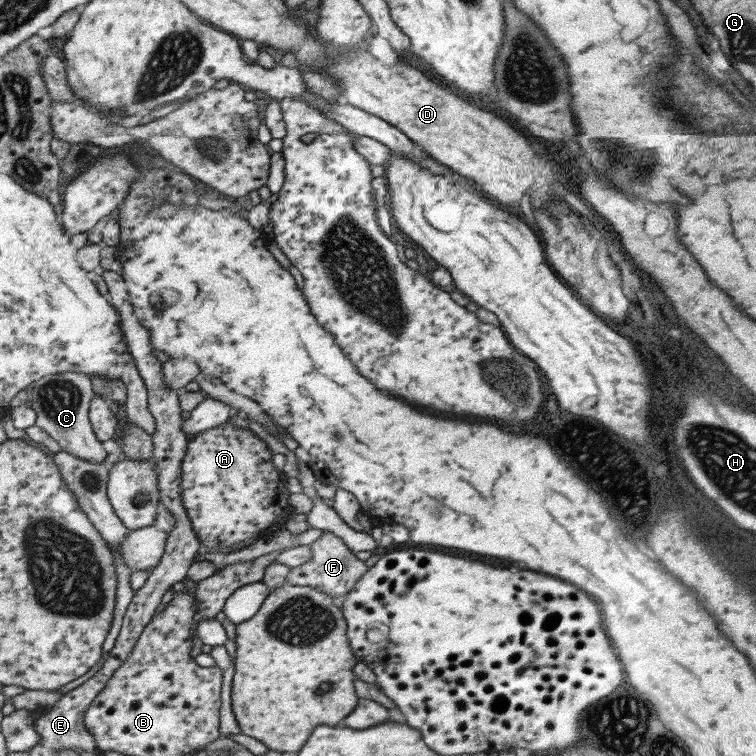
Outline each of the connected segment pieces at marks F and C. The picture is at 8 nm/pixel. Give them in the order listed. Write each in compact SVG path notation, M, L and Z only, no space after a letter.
M331 532L321 534L318 539L309 544L309 549L311 549L311 560L307 560L301 566L289 568L285 576L285 584L317 589L338 602L345 598L353 583L357 582L357 579L367 571L363 561L359 560L355 553L344 546L343 542Z
M67 371L44 376L32 383L27 406L35 412L34 424L44 430L61 450L91 463L104 463L107 453L93 434L88 419L89 402L94 396L89 375Z

